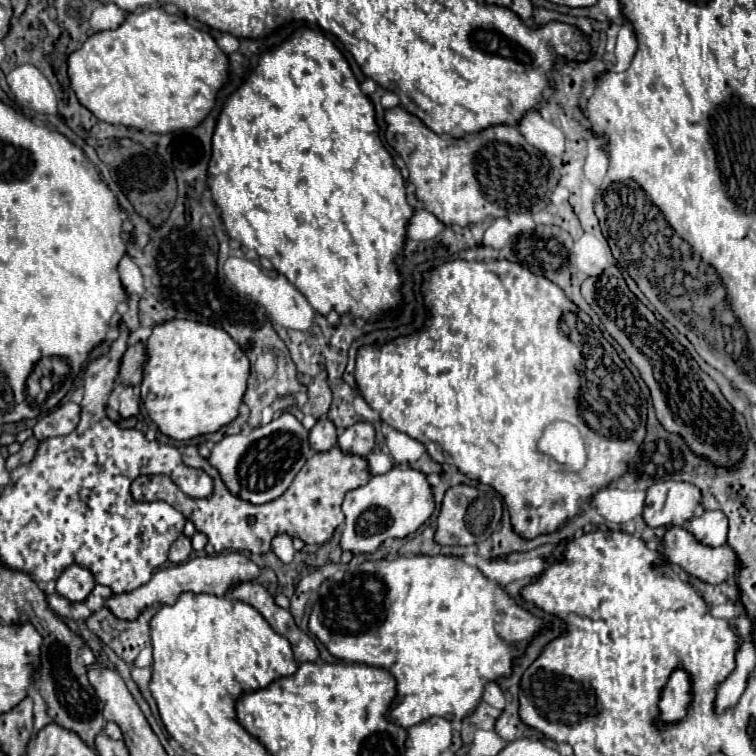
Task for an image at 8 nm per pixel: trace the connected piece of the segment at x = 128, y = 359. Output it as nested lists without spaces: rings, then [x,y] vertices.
[[[135,343],[131,345],[123,359],[121,359],[121,369],[119,369],[119,381],[123,385],[139,385],[143,379],[143,365],[145,365],[145,345],[143,343]]]

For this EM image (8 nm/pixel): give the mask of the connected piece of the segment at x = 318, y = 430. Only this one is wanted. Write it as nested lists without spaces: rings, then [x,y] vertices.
[[[319,419],[309,431],[309,443],[315,451],[329,451],[337,445],[337,429],[329,419]]]

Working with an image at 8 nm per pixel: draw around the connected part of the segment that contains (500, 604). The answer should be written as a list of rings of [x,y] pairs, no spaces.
[[[409,555],[409,557],[397,557],[397,559],[379,559],[379,561],[365,561],[357,565],[355,569],[347,569],[345,577],[341,581],[327,581],[327,591],[319,597],[319,601],[313,605],[311,615],[309,615],[309,631],[317,635],[317,639],[327,647],[327,651],[343,659],[347,663],[363,663],[371,667],[381,667],[387,669],[395,681],[397,681],[397,695],[395,701],[389,707],[389,717],[403,729],[417,725],[429,717],[443,717],[449,721],[461,721],[465,719],[481,701],[483,695],[483,685],[487,681],[495,681],[499,677],[507,677],[511,673],[511,657],[519,655],[523,647],[529,643],[529,639],[543,627],[543,621],[533,617],[529,611],[521,609],[499,585],[493,581],[487,581],[483,573],[479,573],[477,567],[471,567],[463,563],[457,557],[447,557],[447,555]]]

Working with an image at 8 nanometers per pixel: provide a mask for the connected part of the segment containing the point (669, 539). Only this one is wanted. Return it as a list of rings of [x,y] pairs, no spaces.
[[[669,527],[663,535],[663,551],[665,551],[665,561],[669,565],[681,567],[685,573],[705,581],[705,583],[723,583],[727,579],[731,579],[737,571],[739,571],[739,559],[737,553],[725,543],[721,547],[709,547],[703,545],[701,541],[697,541],[687,529],[683,527]]]

